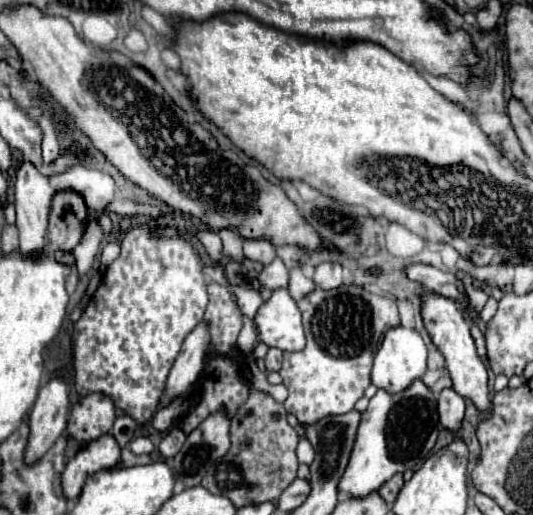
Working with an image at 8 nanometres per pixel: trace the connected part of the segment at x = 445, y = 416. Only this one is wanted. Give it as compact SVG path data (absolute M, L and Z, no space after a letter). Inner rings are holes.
M452 388L442 390L438 396L438 414L444 428L458 430L464 418L464 398Z

